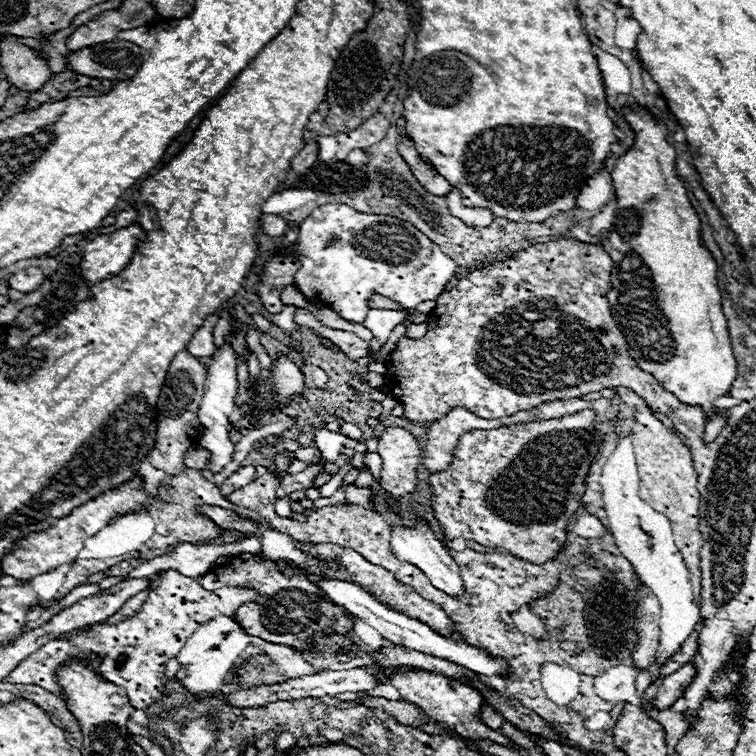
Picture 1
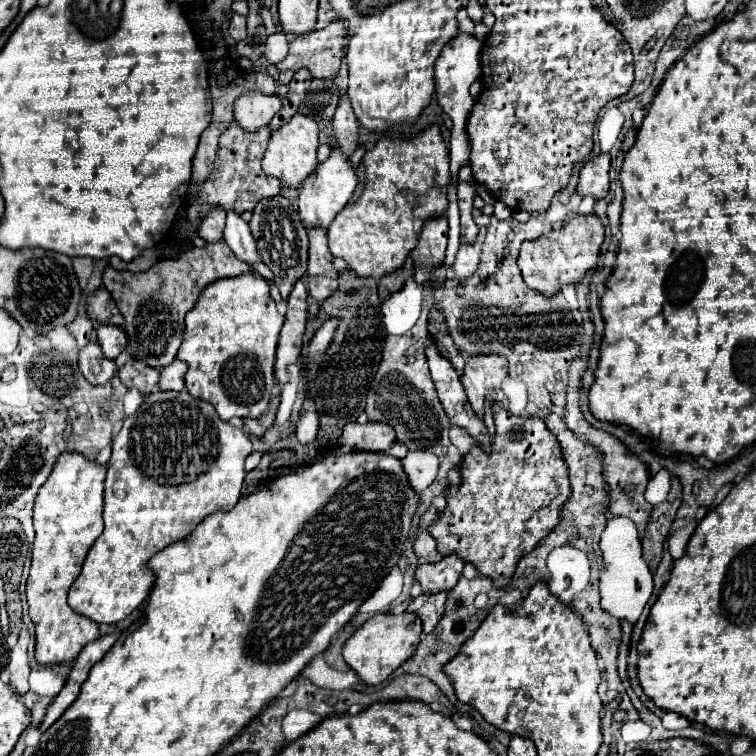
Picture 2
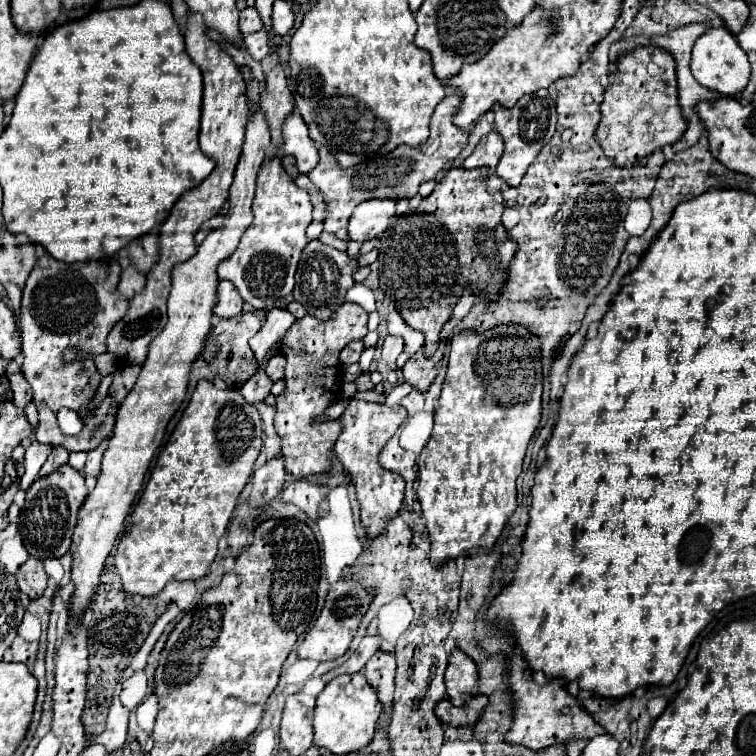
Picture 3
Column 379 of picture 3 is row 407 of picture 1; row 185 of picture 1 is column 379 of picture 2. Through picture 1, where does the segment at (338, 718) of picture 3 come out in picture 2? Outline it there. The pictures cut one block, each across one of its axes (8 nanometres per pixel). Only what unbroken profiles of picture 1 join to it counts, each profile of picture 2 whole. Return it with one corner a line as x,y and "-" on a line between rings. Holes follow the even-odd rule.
410,612
404,614
376,614
368,618
344,644
344,660
356,674
360,676
362,682
376,686
384,682
404,660
408,660
416,646
418,646
418,636
422,632
422,624
418,616
412,616

